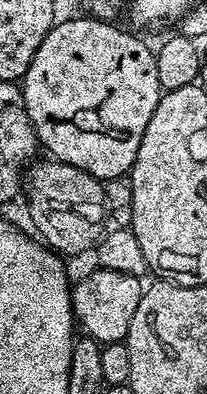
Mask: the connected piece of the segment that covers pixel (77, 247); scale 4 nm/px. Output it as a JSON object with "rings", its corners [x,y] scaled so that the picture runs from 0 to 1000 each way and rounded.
{"rings":[[[261,401],[222,404],[193,416],[155,414],[121,437],[121,497],[130,487],[130,528],[150,536],[150,569],[174,579],[164,586],[198,602],[222,627],[280,640],[309,655],[382,650],[420,637],[435,642],[498,607],[507,596],[498,566],[512,571],[527,558],[498,490],[502,459],[411,442],[411,431],[372,431],[372,421],[333,421]]]}

